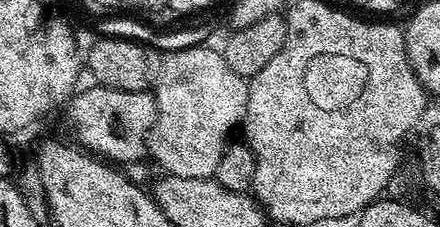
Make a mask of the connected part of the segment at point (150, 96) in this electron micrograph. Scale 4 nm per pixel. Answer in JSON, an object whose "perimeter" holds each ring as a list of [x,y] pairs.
{"perimeter":[[[92,84],[89,90],[81,89],[72,95],[63,107],[64,122],[72,133],[71,141],[79,149],[112,164],[127,164],[141,161],[148,154],[148,133],[154,128],[156,119],[156,96],[151,89],[126,92],[118,88]]]}

